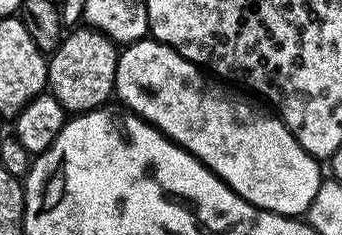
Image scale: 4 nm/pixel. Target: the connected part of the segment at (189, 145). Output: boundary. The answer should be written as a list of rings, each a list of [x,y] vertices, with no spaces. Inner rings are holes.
[[[152,37],[128,44],[119,54],[114,85],[116,98],[121,98],[128,110],[162,131],[172,143],[187,149],[187,153],[207,165],[211,173],[218,175],[233,192],[251,205],[276,215],[301,217],[308,212],[311,201],[315,201],[315,193],[319,193],[319,185],[323,182],[322,164],[311,153],[307,153],[303,145],[299,145],[285,122],[260,102],[252,103],[251,100],[236,95],[231,88],[224,87],[229,86],[224,82],[214,81],[174,47]]]

